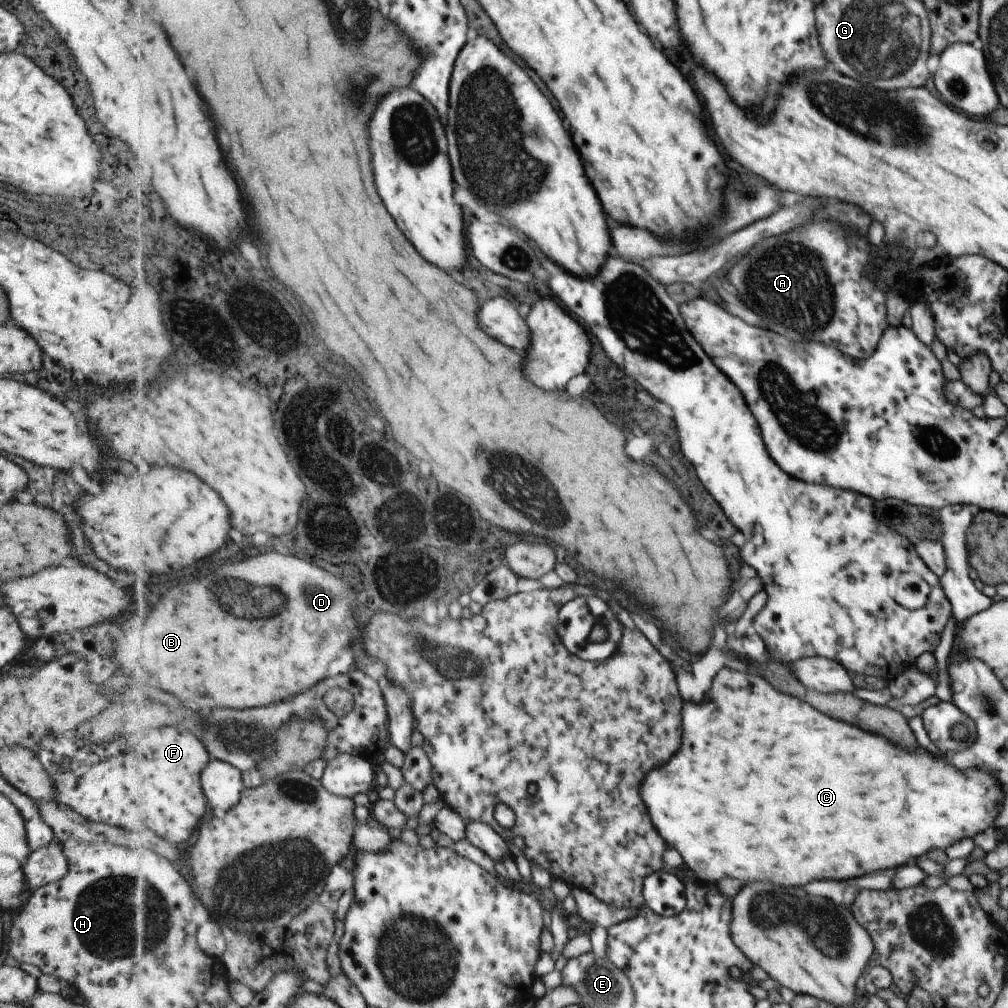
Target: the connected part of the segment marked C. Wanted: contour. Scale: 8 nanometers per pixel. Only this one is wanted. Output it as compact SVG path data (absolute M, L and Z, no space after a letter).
M724 668L723 672L716 676L713 690L709 692L705 702L683 706L683 718L683 748L667 766L653 770L647 776L647 782L643 784L643 800L647 800L647 806L651 808L651 818L655 820L655 826L669 842L669 846L677 846L677 850L685 856L689 868L705 882L721 882L723 878L737 878L747 882L769 880L791 888L803 886L813 880L847 880L875 870L901 867L901 864L914 862L918 856L929 851L943 851L962 838L972 839L976 834L993 828L994 820L998 818L1006 799L999 781L988 772L975 767L960 771L954 765L949 766L950 763L945 757L935 758L921 747L915 752L897 748L883 736L863 732L853 724L845 724L819 714L809 704L799 702L799 698L775 690L765 677L753 676L753 673L747 674L747 671Z

